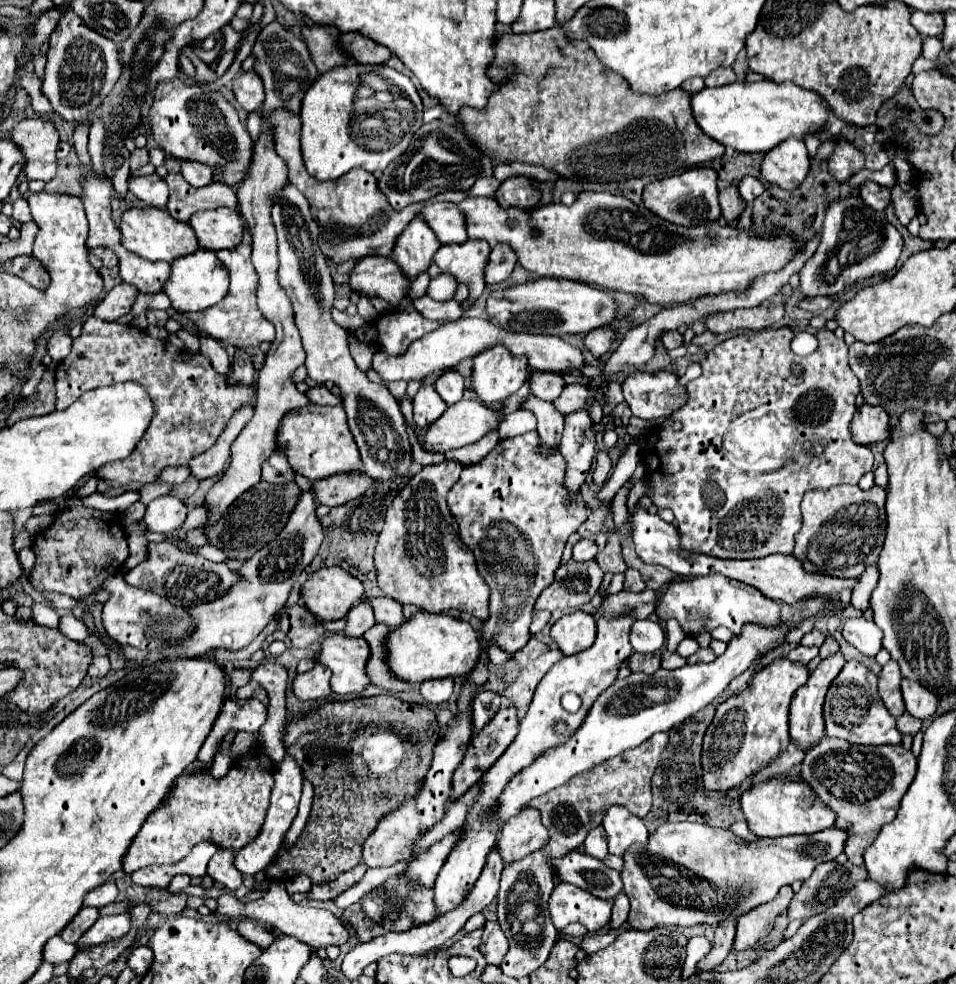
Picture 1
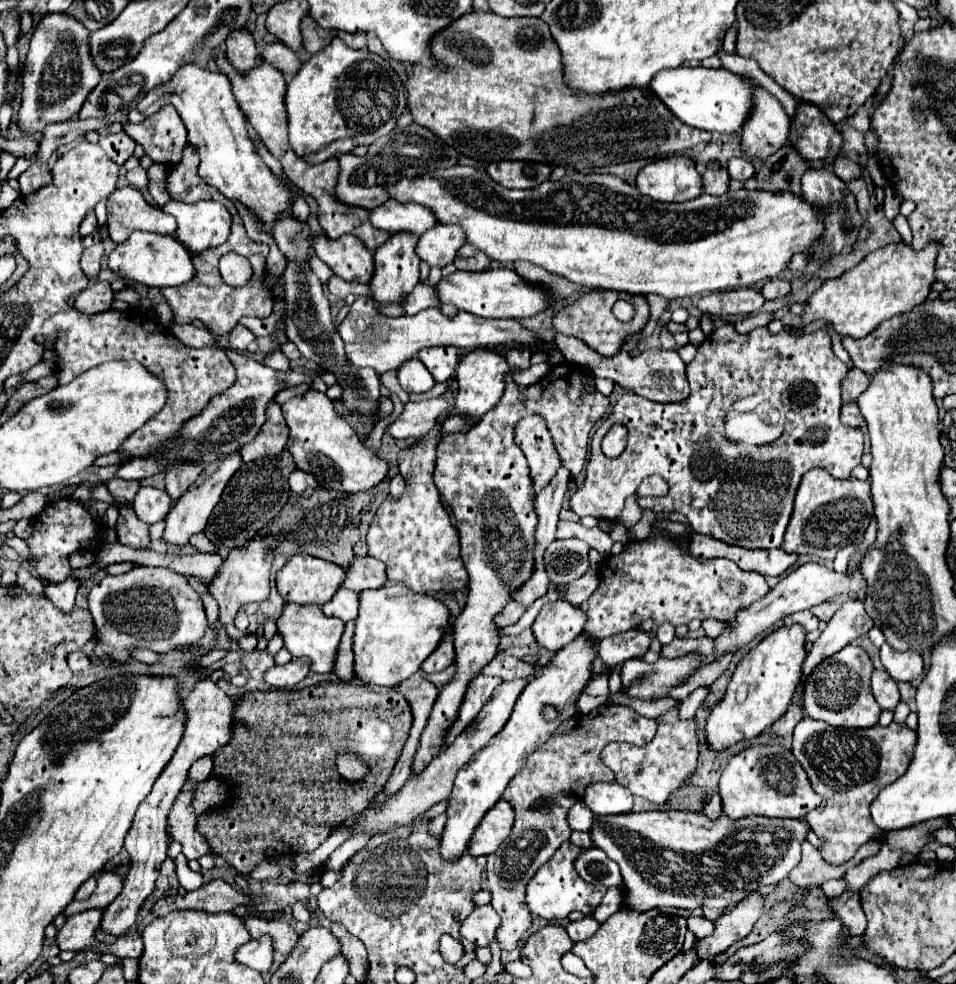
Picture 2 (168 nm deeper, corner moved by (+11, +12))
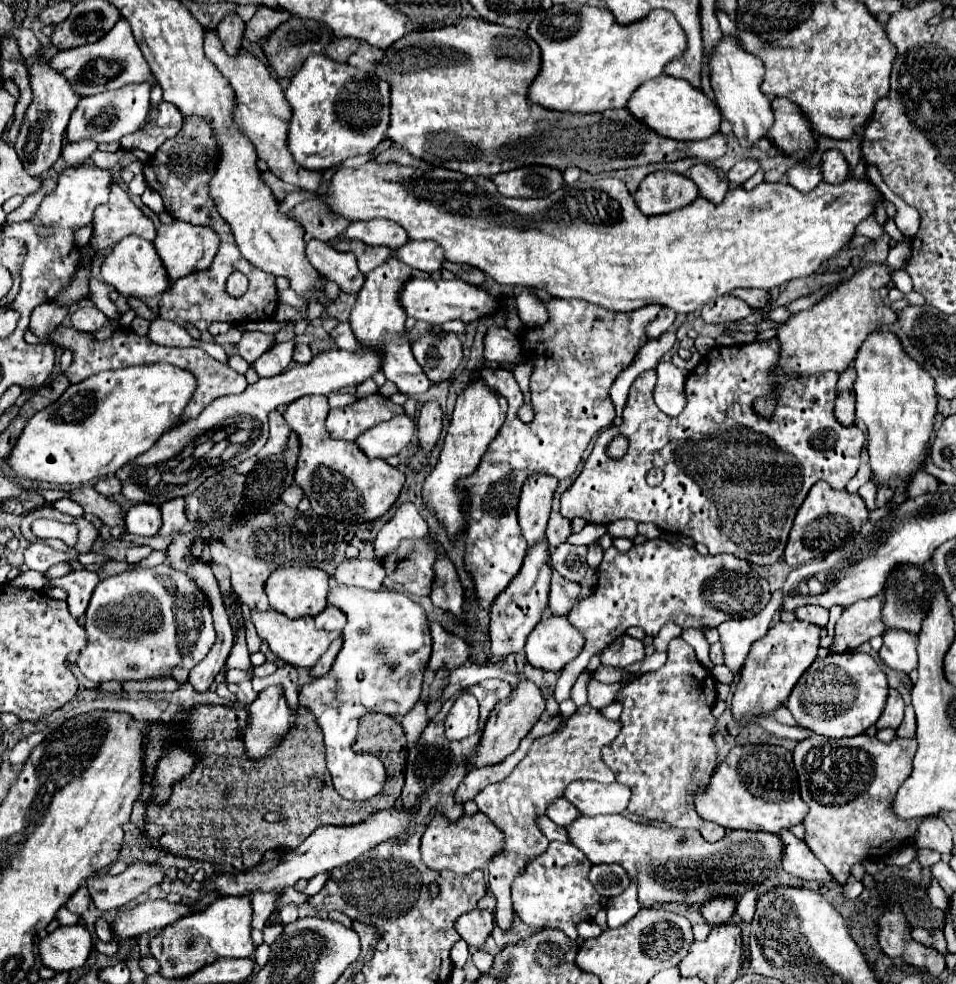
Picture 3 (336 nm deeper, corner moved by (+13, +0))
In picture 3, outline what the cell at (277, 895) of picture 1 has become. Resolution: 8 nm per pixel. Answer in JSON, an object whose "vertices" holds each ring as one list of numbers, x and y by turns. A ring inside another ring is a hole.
{"vertices":[[145,901,137,907,131,909,119,909,115,923,113,923,113,933,117,933,119,939,135,939,143,933,149,931,159,931,177,919,185,917,189,911,187,905,179,903,173,905,169,901]]}

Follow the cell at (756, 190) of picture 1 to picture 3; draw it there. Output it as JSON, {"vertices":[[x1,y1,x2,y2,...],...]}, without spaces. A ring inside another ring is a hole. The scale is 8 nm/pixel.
{"vertices":[[749,157,749,159,743,159,743,161,735,163,735,165,731,167,731,171,727,173,727,177,729,177,729,181,731,181,733,185,743,185,757,169,759,169,759,161,753,159,753,157]]}

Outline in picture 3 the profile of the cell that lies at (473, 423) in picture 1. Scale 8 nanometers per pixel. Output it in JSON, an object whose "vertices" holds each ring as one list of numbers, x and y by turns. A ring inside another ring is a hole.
{"vertices":[[399,415,393,417,391,421,379,423,363,431,357,437,357,445,369,459,389,459,411,441,413,431,415,431,413,419,409,415]]}

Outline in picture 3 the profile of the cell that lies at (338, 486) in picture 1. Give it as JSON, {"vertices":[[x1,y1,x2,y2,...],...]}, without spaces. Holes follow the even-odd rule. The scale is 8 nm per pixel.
{"vertices":[[291,485,291,487,287,487,283,493,281,493,281,501,285,503,285,505,289,505,289,507,297,507,297,503,303,499,303,489,299,487,299,485]]}

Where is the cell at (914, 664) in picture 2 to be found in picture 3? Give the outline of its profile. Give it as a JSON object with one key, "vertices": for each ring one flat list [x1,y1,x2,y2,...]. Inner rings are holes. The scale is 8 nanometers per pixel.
{"vertices":[[887,629,883,633,883,647,879,657,885,665,897,669,903,675,909,675,917,667,917,635,903,629]]}

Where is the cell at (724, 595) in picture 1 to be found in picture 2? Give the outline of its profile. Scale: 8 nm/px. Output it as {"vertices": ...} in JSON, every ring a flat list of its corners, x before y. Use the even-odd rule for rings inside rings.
{"vertices":[[653,535,645,541,633,541,629,547,623,549,621,555,605,557,599,565,599,575,601,575,601,581,599,581,597,593,593,593,589,601,579,605,587,615,585,631,595,641,601,641,615,633,629,631,633,623,647,621,649,617,653,617,655,625,661,625,667,621,675,627,687,625,693,619,707,619,707,617,727,621,729,617,733,617,737,609,747,607,753,601,765,597,765,593,769,593,769,585,763,575,741,571,733,561,727,561,727,559,697,561,677,541,669,539,667,535]]}

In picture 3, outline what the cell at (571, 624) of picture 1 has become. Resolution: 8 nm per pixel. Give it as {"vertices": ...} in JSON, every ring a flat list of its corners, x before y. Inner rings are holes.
{"vertices":[[545,617,529,633,525,653,527,661,543,671,561,671,573,661,585,645,583,635,567,621,567,617]]}

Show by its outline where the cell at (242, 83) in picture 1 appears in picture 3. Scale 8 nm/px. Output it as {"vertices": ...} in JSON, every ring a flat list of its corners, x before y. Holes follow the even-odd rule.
{"vertices":[[235,11,227,13,221,19,217,33,219,33,219,39,227,53,237,53,237,49,241,47,241,41,243,41,243,31,245,31,245,23]]}

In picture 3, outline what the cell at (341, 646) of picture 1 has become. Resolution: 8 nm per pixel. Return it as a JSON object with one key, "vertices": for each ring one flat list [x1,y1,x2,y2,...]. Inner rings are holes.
{"vertices":[[251,609,251,623,255,625,255,629,261,635,261,639,269,643,271,651,281,661,291,663,295,667,303,667,303,669,311,669,319,661,319,657,327,651,327,647,337,637,341,637,341,633,335,633,335,631,319,631,315,627,315,623,313,623,313,617,309,617,309,615,299,617,299,619,289,619,289,617,281,615,275,609,267,609,267,611]]}

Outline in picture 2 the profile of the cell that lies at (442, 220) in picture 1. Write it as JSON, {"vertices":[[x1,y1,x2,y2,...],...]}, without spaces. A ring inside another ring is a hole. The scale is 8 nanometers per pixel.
{"vertices":[[387,201,371,211,371,223,391,233,413,231,419,235,433,225,439,225,437,217,433,217,433,211,425,209,425,205,415,205,415,201,409,201,409,205,397,205,397,201]]}

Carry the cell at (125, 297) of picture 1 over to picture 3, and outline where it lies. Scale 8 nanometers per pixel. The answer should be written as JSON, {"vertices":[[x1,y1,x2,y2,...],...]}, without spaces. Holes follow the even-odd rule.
{"vertices":[[81,307,71,315,71,325,77,331,89,333,89,331,97,331,107,323,107,317,97,309,97,307]]}

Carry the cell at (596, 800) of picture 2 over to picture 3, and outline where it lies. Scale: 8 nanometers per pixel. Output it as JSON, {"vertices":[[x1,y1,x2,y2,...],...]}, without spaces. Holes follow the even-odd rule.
{"vertices":[[573,781,563,793,583,815,623,813,629,801,629,789,623,783,599,785,597,781]]}

